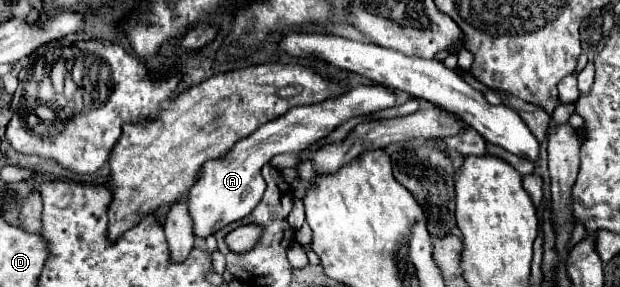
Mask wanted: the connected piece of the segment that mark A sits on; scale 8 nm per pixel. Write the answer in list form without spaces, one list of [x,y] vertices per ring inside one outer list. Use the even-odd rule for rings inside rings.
[[[355,86],[353,90],[345,92],[343,96],[327,98],[327,100],[311,104],[311,106],[291,108],[287,114],[283,114],[271,122],[265,122],[253,134],[239,140],[227,156],[223,156],[221,160],[203,164],[203,168],[197,176],[197,182],[191,186],[189,196],[187,196],[187,206],[189,206],[191,220],[193,220],[193,234],[207,238],[217,228],[227,226],[227,224],[251,214],[265,192],[265,180],[261,180],[261,168],[275,154],[301,152],[309,144],[313,144],[319,138],[333,132],[339,124],[347,122],[349,118],[373,114],[377,110],[385,110],[391,106],[395,106],[393,90],[389,90],[385,86]]]

